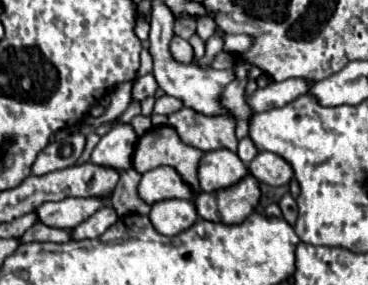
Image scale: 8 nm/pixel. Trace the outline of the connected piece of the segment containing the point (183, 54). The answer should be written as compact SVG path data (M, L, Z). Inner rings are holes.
M177 35L169 43L169 51L177 63L191 63L191 59L193 59L193 47Z

